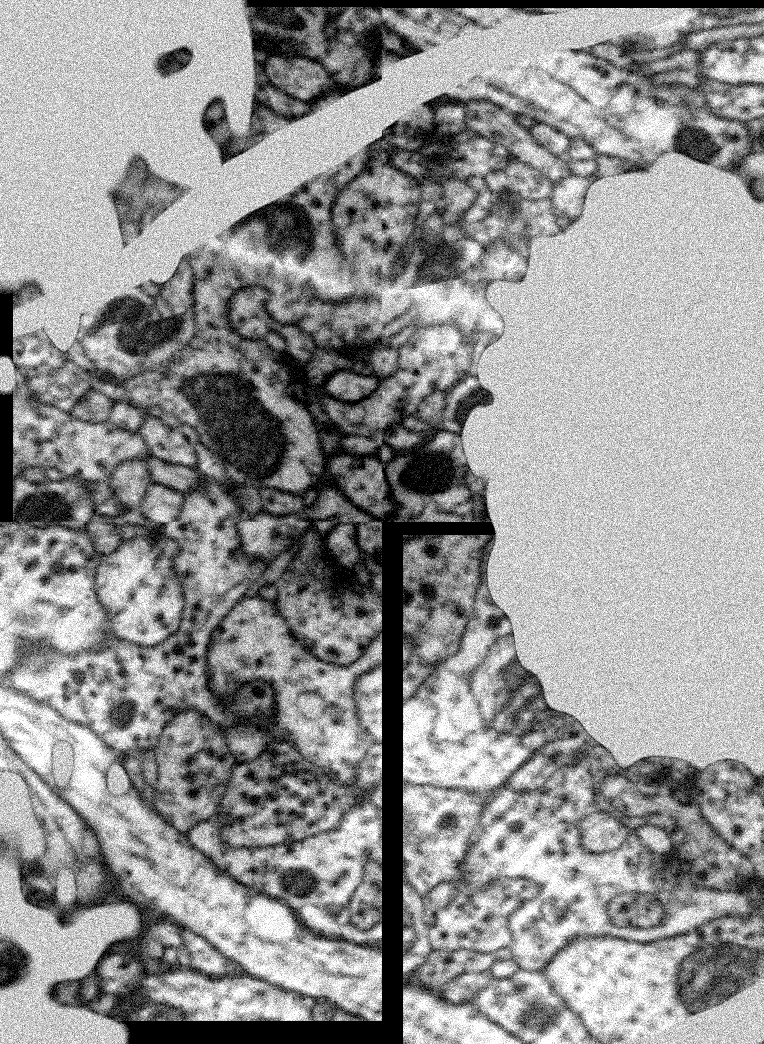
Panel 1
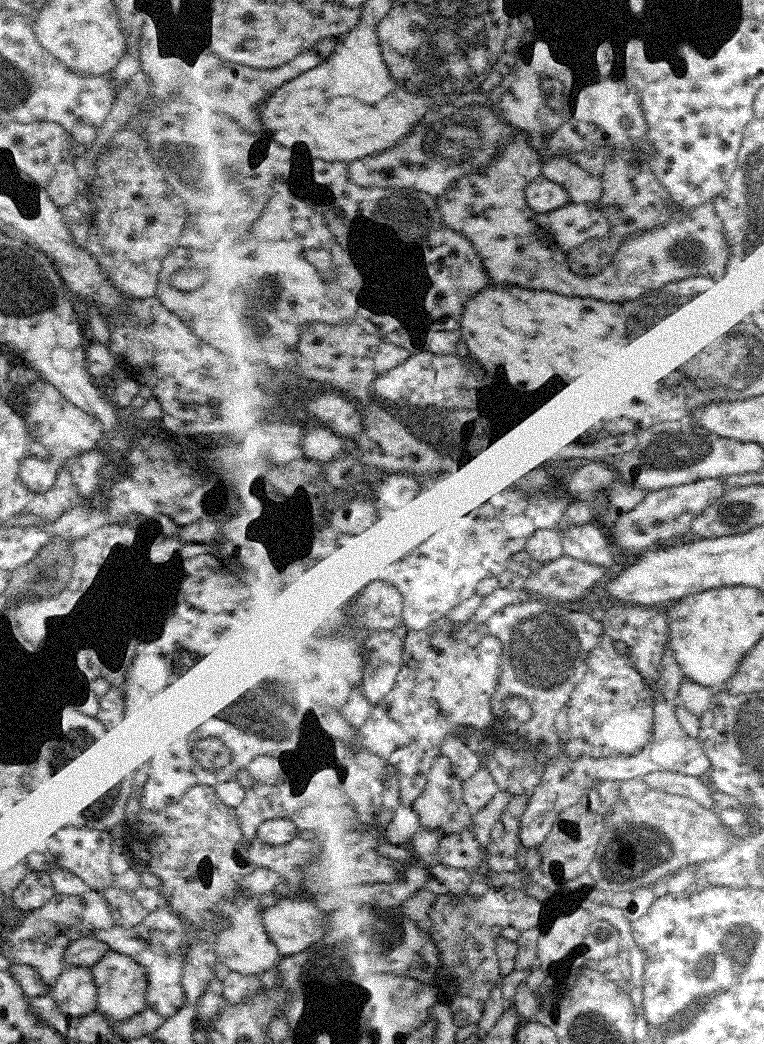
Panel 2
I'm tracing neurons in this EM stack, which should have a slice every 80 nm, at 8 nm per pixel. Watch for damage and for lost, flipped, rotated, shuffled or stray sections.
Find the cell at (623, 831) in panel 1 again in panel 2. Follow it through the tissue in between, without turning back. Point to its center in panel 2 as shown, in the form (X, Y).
(543, 196)

